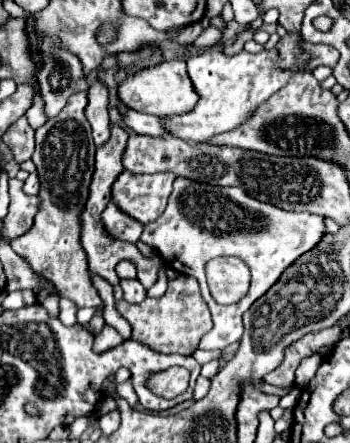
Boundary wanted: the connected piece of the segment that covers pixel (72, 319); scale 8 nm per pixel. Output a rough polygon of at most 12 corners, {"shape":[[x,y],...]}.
{"shape":[[61,297],[60,321],[64,325],[76,325],[76,305]]}

